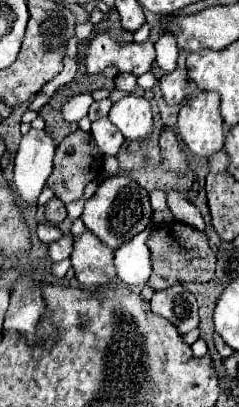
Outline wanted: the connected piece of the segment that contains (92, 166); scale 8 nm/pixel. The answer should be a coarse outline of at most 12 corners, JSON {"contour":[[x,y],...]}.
{"contour":[[78,128],[56,148],[46,180],[64,204],[98,176],[102,152]]}

